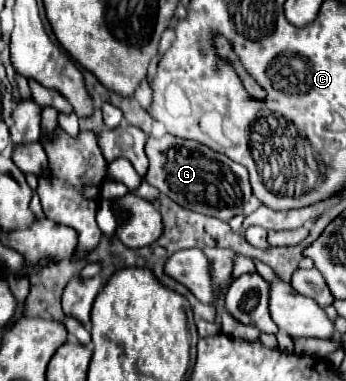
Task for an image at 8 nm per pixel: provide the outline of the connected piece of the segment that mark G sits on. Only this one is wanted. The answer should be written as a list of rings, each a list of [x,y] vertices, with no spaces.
[[[165,134],[159,140],[149,138],[145,152],[149,158],[149,172],[145,180],[183,208],[227,222],[233,216],[243,214],[243,206],[253,196],[247,170],[225,154],[215,152],[199,142]]]

